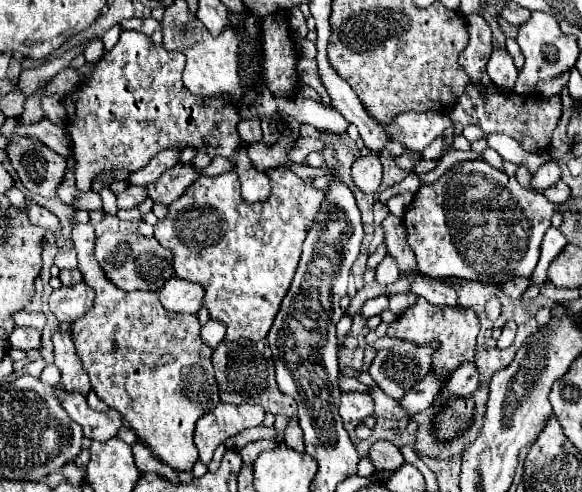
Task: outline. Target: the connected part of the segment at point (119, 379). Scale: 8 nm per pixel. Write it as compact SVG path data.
M76 223L72 229L72 243L78 251L78 267L84 273L84 283L96 291L94 307L86 317L72 323L72 341L76 345L76 355L82 361L84 371L90 377L92 391L110 409L118 411L122 419L132 427L138 441L144 443L156 459L172 467L176 473L190 471L198 461L198 451L194 447L194 425L196 421L212 411L218 399L218 387L212 369L212 349L200 339L200 323L196 315L176 315L164 311L156 293L148 291L120 291L106 275L100 265L92 259L92 247L96 241L94 227L90 223Z

